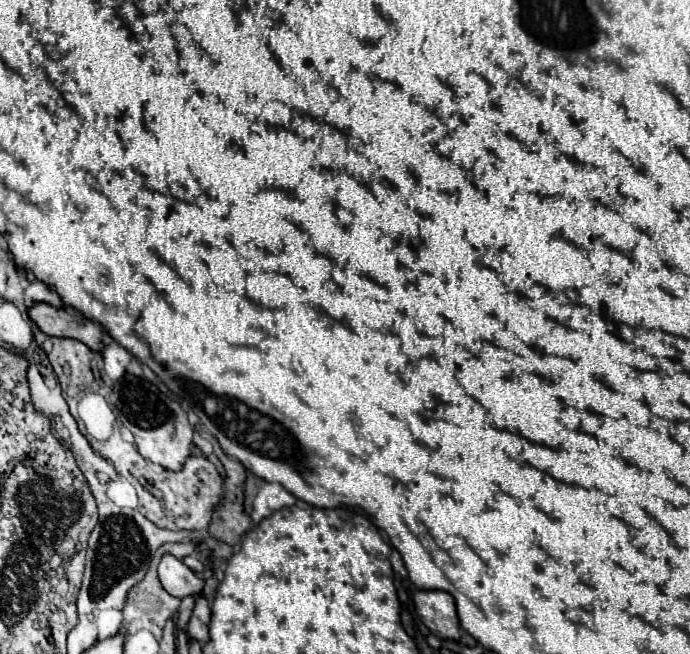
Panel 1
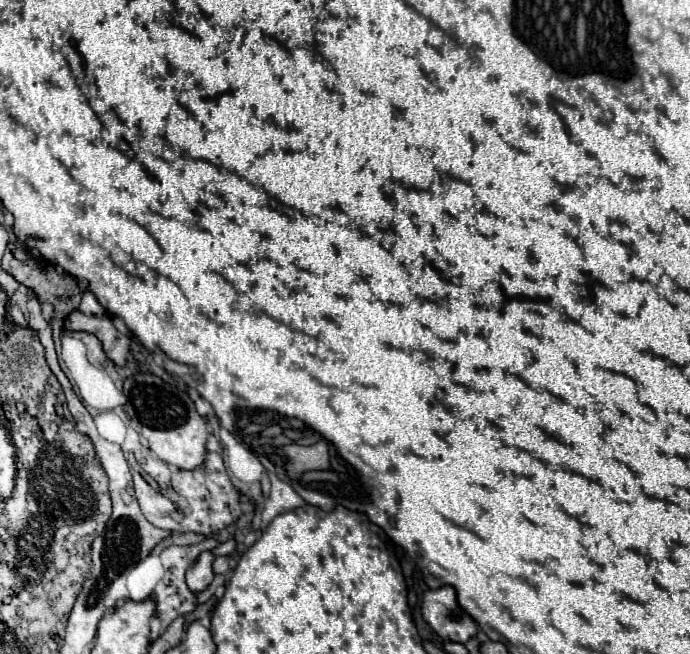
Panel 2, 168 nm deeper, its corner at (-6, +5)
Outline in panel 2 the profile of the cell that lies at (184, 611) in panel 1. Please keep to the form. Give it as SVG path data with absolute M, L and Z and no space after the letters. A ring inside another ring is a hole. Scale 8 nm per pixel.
M210 551L208 553L202 553L198 557L198 561L194 563L194 567L186 571L186 583L188 583L188 589L194 595L198 595L200 591L204 591L212 583L212 579L214 579L212 559L214 559L214 555Z

